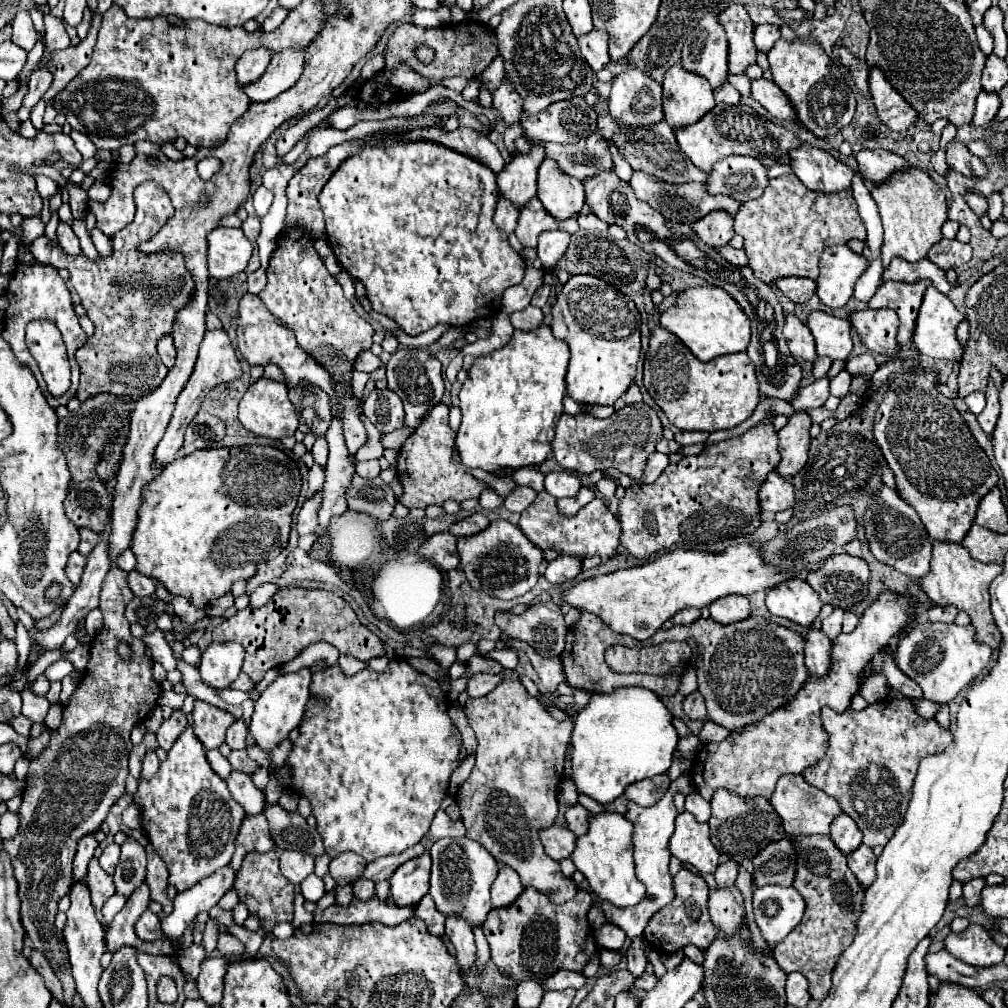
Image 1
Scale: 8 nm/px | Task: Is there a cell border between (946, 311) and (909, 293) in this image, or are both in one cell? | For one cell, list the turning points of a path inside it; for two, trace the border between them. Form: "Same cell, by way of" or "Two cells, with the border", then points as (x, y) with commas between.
Two cells, with the border (913, 346), (914, 332), (916, 331), (918, 312), (922, 300), (924, 299), (925, 291), (929, 287), (931, 287)

